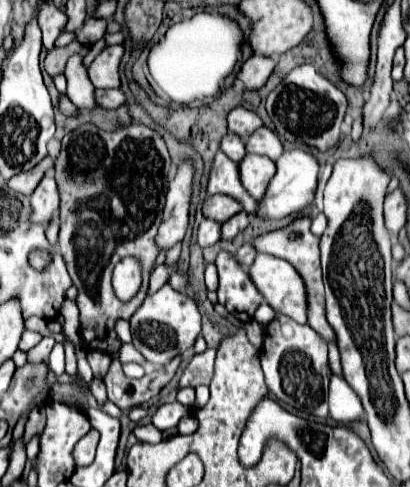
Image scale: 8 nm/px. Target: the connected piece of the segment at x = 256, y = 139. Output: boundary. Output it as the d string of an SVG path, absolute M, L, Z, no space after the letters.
M258 127L248 139L246 139L246 153L256 153L256 155L264 155L272 161L276 161L282 155L282 143L276 137L274 131L270 131L268 127Z

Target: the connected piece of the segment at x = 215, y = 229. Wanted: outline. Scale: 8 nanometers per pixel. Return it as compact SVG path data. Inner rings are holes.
M204 219L198 225L198 239L196 241L200 247L210 247L210 245L218 243L220 241L220 223Z

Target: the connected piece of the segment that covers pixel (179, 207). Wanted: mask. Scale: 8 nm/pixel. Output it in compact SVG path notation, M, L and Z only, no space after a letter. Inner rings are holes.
M182 163L174 181L166 193L166 205L162 213L162 223L156 235L158 251L172 249L178 241L184 239L188 227L188 209L190 209L190 195L192 195L192 163Z

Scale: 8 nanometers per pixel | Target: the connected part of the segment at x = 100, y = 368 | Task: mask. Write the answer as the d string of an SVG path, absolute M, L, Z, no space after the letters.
M92 351L92 353L88 353L88 363L90 363L90 367L92 367L94 377L102 379L102 375L104 375L104 373L108 371L108 367L110 367L110 357L108 357L108 353L104 353L104 351Z

